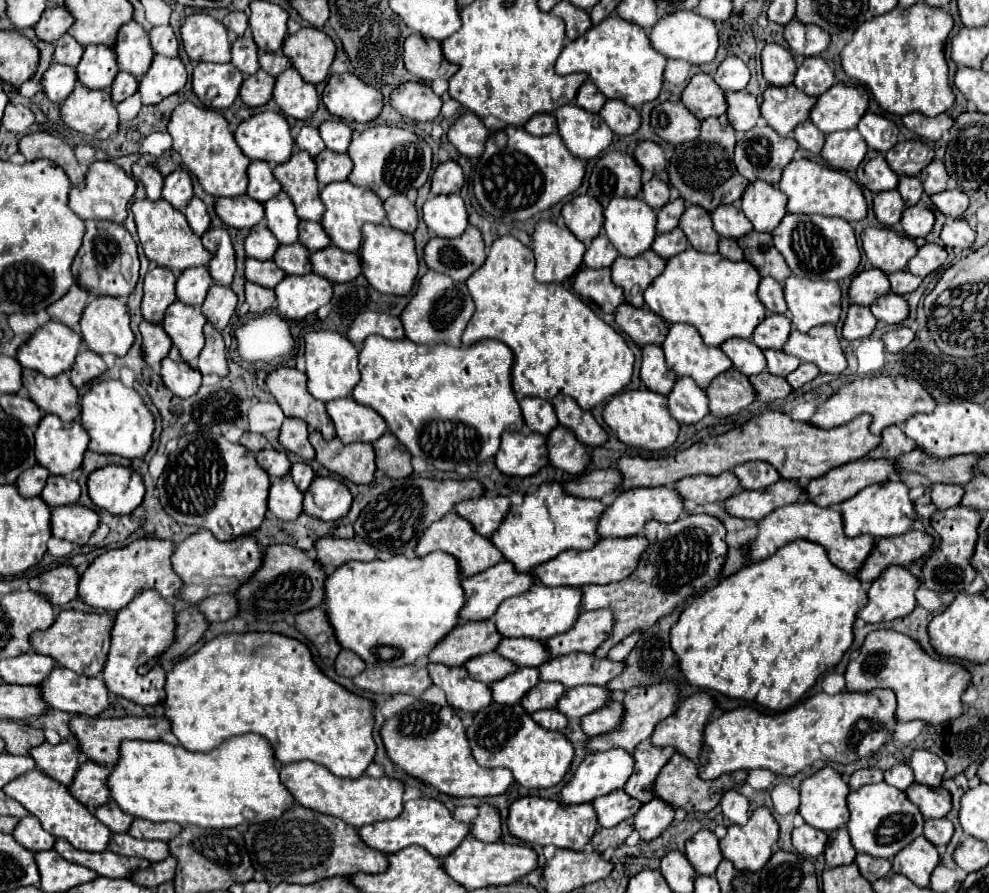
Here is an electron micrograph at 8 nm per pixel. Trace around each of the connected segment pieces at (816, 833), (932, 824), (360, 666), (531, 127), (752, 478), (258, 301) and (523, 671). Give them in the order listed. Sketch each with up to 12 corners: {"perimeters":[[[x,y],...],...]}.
{"perimeters":[[[808,823],[794,829],[792,843],[806,857],[824,851],[828,835]],[[928,819],[924,835],[936,847],[946,847],[954,825],[942,819]],[[342,649],[334,669],[352,679],[366,669],[356,653]],[[552,113],[534,115],[524,129],[530,135],[556,133]],[[768,463],[734,467],[740,487],[766,489],[780,479]],[[246,283],[252,313],[264,313],[276,303],[274,289]],[[520,667],[492,683],[492,699],[518,703],[540,679],[536,667]]]}

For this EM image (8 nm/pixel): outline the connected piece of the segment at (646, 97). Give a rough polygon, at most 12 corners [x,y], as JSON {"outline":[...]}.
{"outline":[[614,13],[556,61],[608,99],[658,97],[668,61]]}

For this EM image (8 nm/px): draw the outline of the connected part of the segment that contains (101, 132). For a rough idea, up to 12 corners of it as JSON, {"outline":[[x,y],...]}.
{"outline":[[76,85],[62,103],[62,121],[108,139],[118,111],[108,89]]}

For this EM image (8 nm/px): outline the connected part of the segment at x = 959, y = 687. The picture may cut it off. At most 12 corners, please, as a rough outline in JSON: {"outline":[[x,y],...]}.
{"outline":[[872,631],[846,691],[890,689],[896,721],[962,715],[970,673],[904,633]]}

